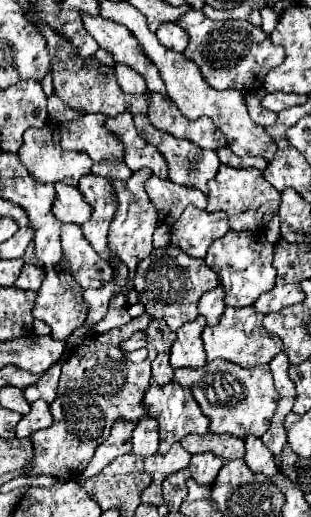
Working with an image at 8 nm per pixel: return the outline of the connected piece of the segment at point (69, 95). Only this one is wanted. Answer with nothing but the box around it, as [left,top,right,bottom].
[38,20,148,116]

